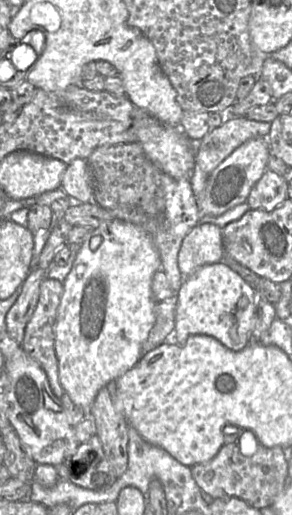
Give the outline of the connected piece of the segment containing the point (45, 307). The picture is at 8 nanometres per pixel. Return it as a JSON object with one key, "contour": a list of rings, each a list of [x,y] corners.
{"contour":[[[46,278],[40,285],[40,294],[35,310],[27,323],[24,331],[24,337],[21,343],[22,349],[25,353],[35,360],[44,370],[51,391],[60,398],[64,393],[64,389],[59,381],[58,374],[58,360],[55,353],[55,322],[57,317],[57,310],[63,294],[63,282]]]}

